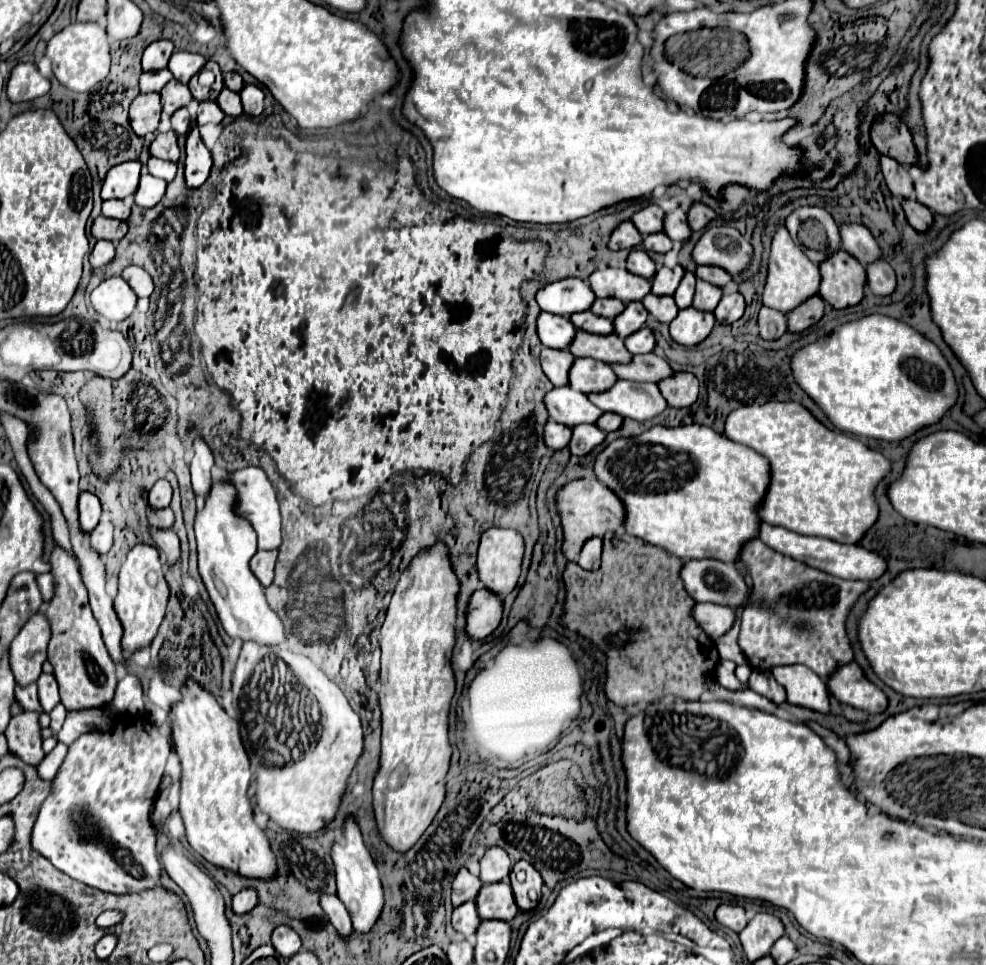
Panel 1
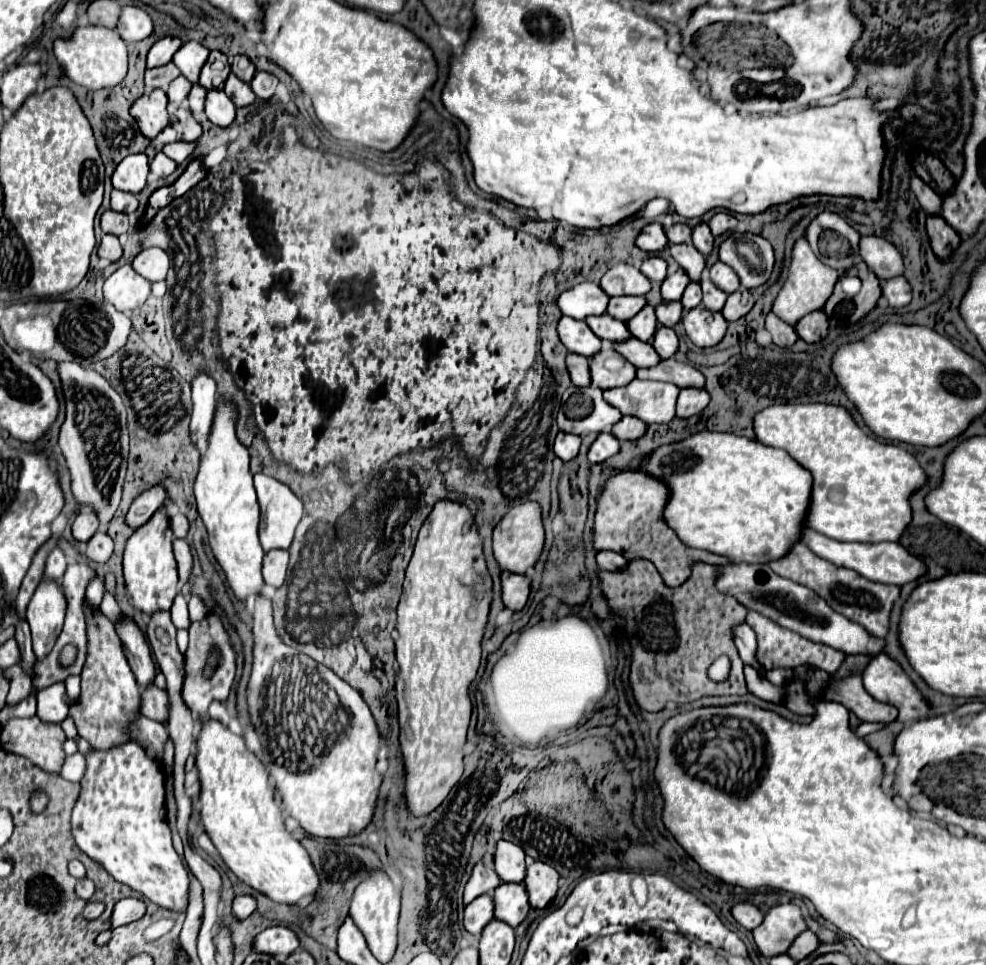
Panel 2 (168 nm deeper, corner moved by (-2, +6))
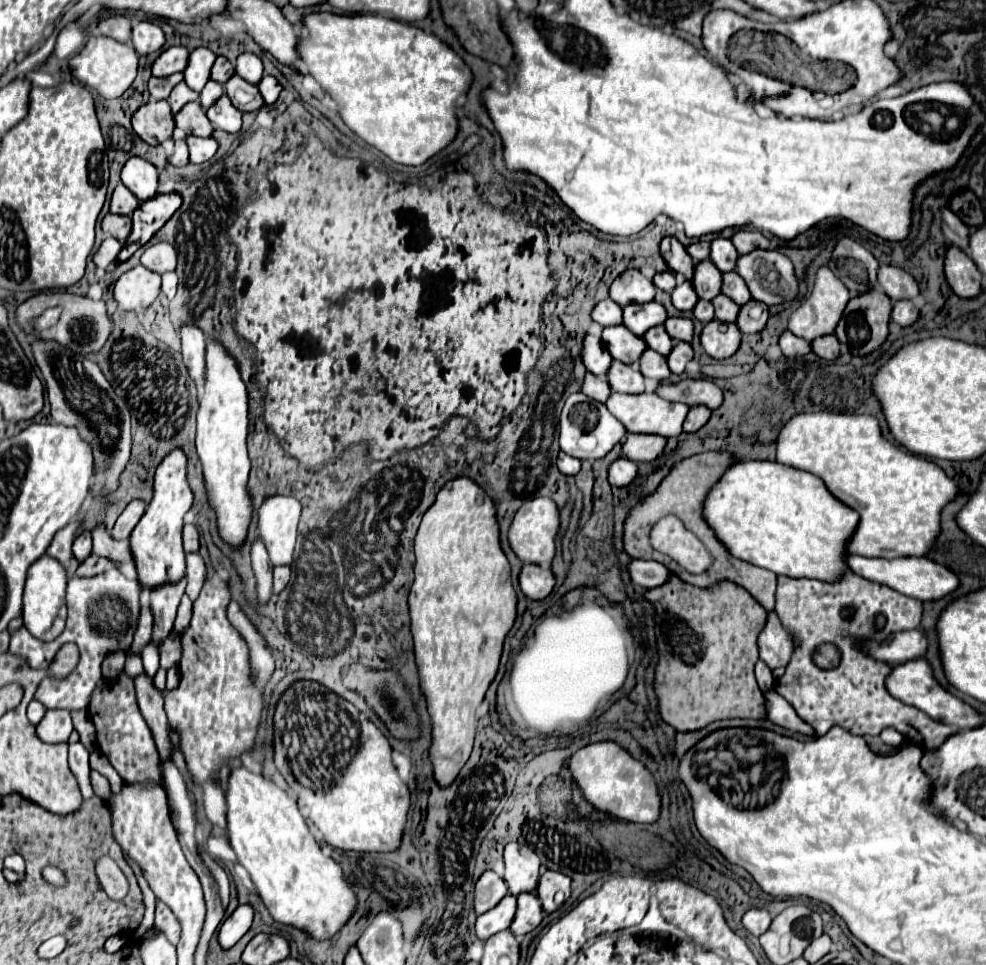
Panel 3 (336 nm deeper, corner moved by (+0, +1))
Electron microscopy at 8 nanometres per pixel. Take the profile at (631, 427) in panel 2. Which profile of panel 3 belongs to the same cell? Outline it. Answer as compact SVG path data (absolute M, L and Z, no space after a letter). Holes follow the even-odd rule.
M626 433L626 441L622 443L622 455L632 461L652 461L664 449L666 439L660 435L632 435Z

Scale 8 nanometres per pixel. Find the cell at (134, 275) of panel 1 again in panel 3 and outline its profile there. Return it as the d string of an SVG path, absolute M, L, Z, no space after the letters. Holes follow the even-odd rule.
M156 243L142 253L140 263L158 275L176 269L176 249L170 243Z

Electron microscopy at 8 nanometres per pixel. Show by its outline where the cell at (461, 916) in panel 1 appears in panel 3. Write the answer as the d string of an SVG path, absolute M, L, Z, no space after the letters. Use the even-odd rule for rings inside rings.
M506 895L496 907L492 907L490 911L478 915L476 917L476 925L474 925L478 939L486 941L490 935L508 929L510 923L512 923L514 911L516 911L516 897L514 895Z

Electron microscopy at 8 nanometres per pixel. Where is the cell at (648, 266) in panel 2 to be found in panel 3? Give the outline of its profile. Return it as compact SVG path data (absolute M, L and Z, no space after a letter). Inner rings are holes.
M662 271L662 273L656 273L656 275L652 277L652 283L654 283L658 289L668 291L668 293L670 293L670 291L676 287L674 273L672 273L672 271Z

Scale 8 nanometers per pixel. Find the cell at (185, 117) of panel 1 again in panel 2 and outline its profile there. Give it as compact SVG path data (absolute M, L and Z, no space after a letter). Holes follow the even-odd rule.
M194 84L190 94L188 94L188 108L194 112L194 116L198 116L204 110L204 100L206 100L208 90L200 84Z

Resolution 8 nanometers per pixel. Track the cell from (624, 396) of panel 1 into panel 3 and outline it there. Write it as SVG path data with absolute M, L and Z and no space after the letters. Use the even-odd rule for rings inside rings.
M612 393L606 401L608 411L632 433L654 433L662 437L674 437L682 433L682 421L688 413L688 407L684 403L672 403L656 393L638 393L638 395L626 395L626 393Z

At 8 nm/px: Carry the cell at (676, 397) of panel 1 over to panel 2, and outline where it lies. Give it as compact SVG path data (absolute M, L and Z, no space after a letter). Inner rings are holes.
M680 390L678 396L678 418L690 418L700 414L710 402L710 394L706 390Z

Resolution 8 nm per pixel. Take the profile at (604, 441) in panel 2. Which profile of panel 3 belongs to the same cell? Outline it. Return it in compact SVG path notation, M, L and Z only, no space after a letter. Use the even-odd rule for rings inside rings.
M618 457L608 467L608 481L610 485L628 485L636 477L636 465L630 459Z

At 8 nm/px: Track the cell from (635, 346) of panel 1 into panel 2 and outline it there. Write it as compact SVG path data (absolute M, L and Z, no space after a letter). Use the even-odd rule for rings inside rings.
M658 326L658 334L654 336L654 342L652 346L658 350L658 354L666 360L666 358L672 358L676 352L678 352L678 346L680 346L680 340L676 336L676 332L672 328L666 328L666 326Z

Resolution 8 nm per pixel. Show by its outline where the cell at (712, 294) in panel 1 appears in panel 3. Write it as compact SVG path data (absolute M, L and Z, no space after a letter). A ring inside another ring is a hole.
M716 295L716 299L712 299L712 305L714 305L714 311L716 311L716 319L718 321L736 321L736 315L740 311L740 305L736 305L732 299L728 299L726 295Z

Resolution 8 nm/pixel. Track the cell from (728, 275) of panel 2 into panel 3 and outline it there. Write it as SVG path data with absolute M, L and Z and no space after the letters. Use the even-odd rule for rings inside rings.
M734 271L722 273L722 293L738 305L750 301L750 293L748 293L748 287L746 287L744 279Z

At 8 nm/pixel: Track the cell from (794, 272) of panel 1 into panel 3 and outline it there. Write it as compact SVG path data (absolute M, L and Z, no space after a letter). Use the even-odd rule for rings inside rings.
M826 265L818 267L812 291L804 297L800 307L796 307L792 311L792 315L788 317L788 331L792 331L796 337L802 337L806 341L812 341L814 337L820 337L826 333L834 333L834 327L840 321L848 299L850 299L850 295L848 295L848 289L844 287L844 283Z

